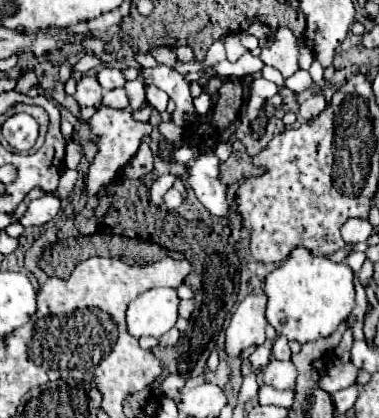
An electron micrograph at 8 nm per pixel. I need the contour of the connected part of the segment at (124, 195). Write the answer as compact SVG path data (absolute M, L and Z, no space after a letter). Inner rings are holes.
M128 178L120 180L122 184L116 184L114 190L110 190L110 198L114 198L114 210L110 214L104 214L102 218L92 218L94 210L98 206L98 198L90 198L84 210L76 216L76 228L80 230L82 236L94 234L94 232L110 232L110 234L124 234L128 238L140 238L140 240L150 240L154 244L160 244L164 248L184 248L186 260L192 264L190 274L186 276L186 284L194 290L194 312L190 318L190 324L186 332L182 332L182 338L178 344L170 347L156 346L151 352L156 358L162 360L164 364L163 372L156 382L163 381L170 372L178 372L180 364L188 368L188 376L200 376L206 366L206 358L210 350L214 348L214 342L222 330L226 314L232 310L236 302L236 288L234 288L234 278L240 268L240 260L230 246L226 238L216 234L208 224L202 222L202 226L190 228L190 222L178 216L176 212L166 212L154 206L144 194L132 194L134 190L148 190L142 182L134 184L134 180L128 184ZM138 196L138 200L136 200ZM92 218L92 224L90 224Z

